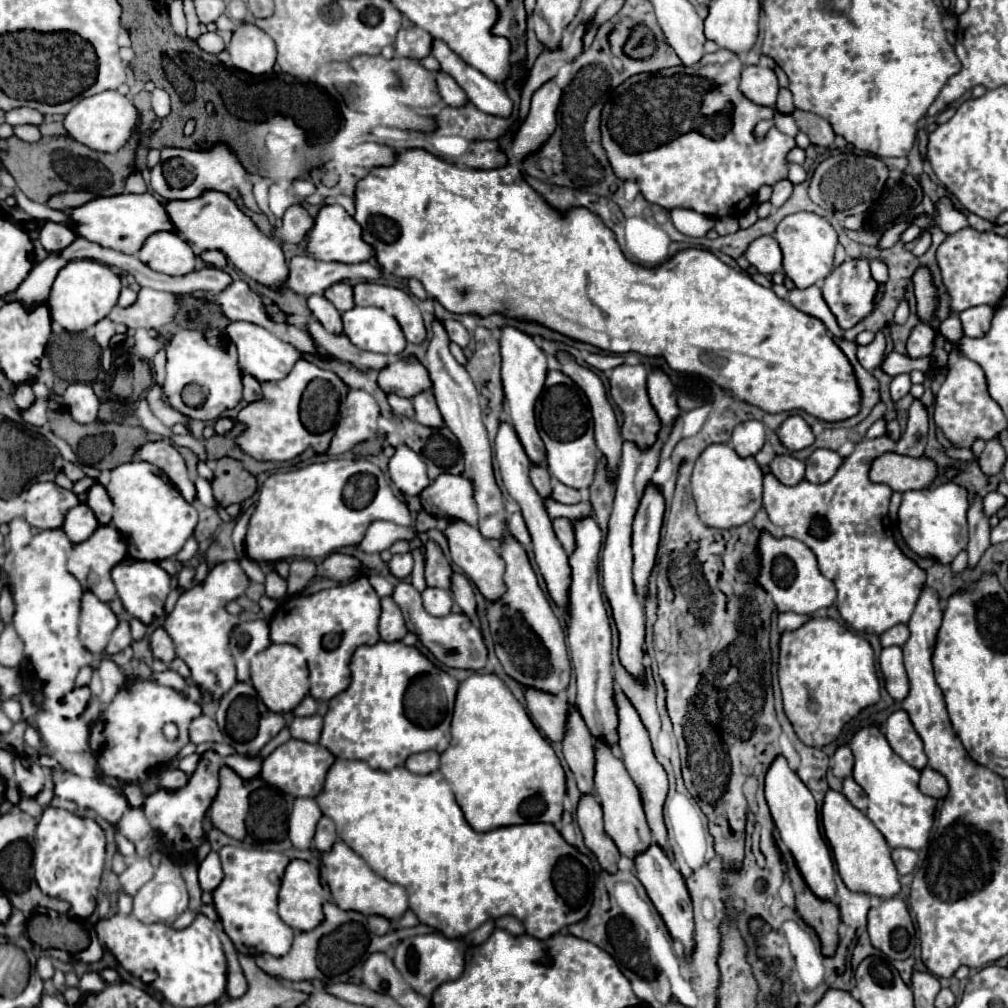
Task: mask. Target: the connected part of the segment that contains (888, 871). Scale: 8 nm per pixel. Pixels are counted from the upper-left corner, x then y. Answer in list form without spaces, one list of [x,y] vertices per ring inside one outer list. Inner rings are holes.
[[[829,790],[825,794],[821,818],[823,818],[825,838],[829,846],[833,848],[833,858],[845,886],[851,892],[865,892],[879,898],[897,896],[901,890],[901,884],[899,884],[897,868],[891,860],[891,848],[885,844],[885,838],[881,836],[881,832],[873,828],[873,822],[837,790]]]

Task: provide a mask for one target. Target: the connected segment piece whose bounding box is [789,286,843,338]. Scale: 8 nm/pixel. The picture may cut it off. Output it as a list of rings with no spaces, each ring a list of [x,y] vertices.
[[[809,286],[809,288],[805,288],[805,290],[795,288],[795,290],[791,292],[791,296],[789,296],[789,302],[791,302],[797,310],[801,310],[801,312],[805,312],[805,314],[809,314],[809,316],[819,318],[835,338],[843,338],[843,330],[839,328],[833,312],[829,310],[827,302],[823,300],[823,294],[821,294],[819,286]]]

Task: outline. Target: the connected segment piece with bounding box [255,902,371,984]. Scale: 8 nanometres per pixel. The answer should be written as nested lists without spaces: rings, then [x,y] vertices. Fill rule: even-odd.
[[[333,902],[323,904],[325,920],[311,932],[299,932],[295,934],[291,950],[281,956],[269,956],[259,954],[255,956],[255,962],[261,970],[265,970],[271,976],[281,976],[283,980],[321,980],[321,982],[343,982],[351,980],[353,974],[359,974],[363,960],[367,958],[367,950],[371,944],[371,934],[365,928],[366,916],[355,911],[345,911],[337,908]],[[341,930],[341,932],[335,932]]]

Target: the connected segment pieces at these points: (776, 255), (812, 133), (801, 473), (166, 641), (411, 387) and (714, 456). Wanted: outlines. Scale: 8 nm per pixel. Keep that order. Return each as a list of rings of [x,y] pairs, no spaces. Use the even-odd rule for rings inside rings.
[[[761,236],[753,240],[745,252],[745,258],[761,272],[761,274],[775,274],[781,270],[781,248],[773,236]]]
[[[795,110],[791,116],[795,118],[799,130],[809,136],[811,144],[817,144],[817,146],[831,146],[833,144],[835,132],[827,120],[823,120],[821,116],[817,116],[813,112],[805,112],[805,110]]]
[[[779,454],[773,458],[773,462],[769,464],[771,472],[783,482],[783,484],[799,484],[805,478],[805,464],[789,454]]]
[[[157,626],[151,636],[151,652],[153,652],[153,658],[163,660],[163,662],[171,662],[175,658],[173,640],[165,632],[165,628],[161,628],[161,626]]]
[[[415,356],[393,360],[389,368],[379,372],[377,382],[385,394],[397,394],[403,398],[415,398],[417,394],[433,388],[427,368]]]
[[[711,444],[695,462],[691,490],[699,518],[711,528],[733,528],[749,522],[761,508],[763,472],[753,456],[739,458],[729,444]]]

